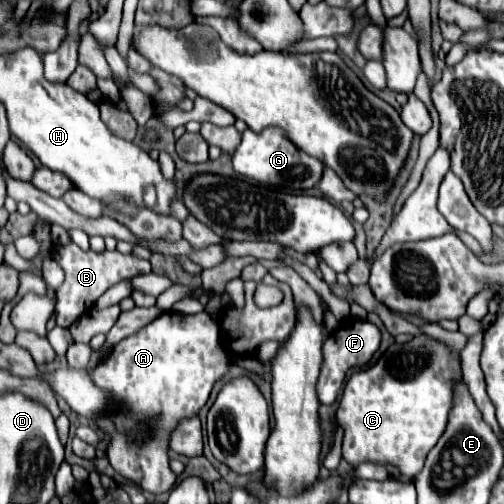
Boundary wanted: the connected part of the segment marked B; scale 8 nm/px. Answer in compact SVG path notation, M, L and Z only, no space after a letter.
M74 242L68 246L56 246L56 254L54 254L56 262L62 266L62 270L66 272L66 280L60 288L56 288L56 296L58 296L58 304L56 304L56 324L62 328L70 328L110 286L138 276L138 274L150 274L150 262L148 260L140 260L134 256L124 256L120 252L82 252Z

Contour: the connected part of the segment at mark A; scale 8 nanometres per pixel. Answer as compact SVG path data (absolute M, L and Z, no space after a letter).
M164 312L160 318L156 318L152 324L142 328L136 336L124 338L112 348L112 356L96 366L92 372L92 380L104 388L110 390L116 400L122 404L122 414L114 420L98 420L98 426L112 434L112 442L108 446L108 460L112 468L124 476L128 482L140 486L146 492L162 494L168 492L174 482L176 474L168 466L168 442L172 428L194 414L206 404L210 390L218 378L222 378L228 370L228 356L224 354L220 346L220 326L206 314L178 314L178 312Z

